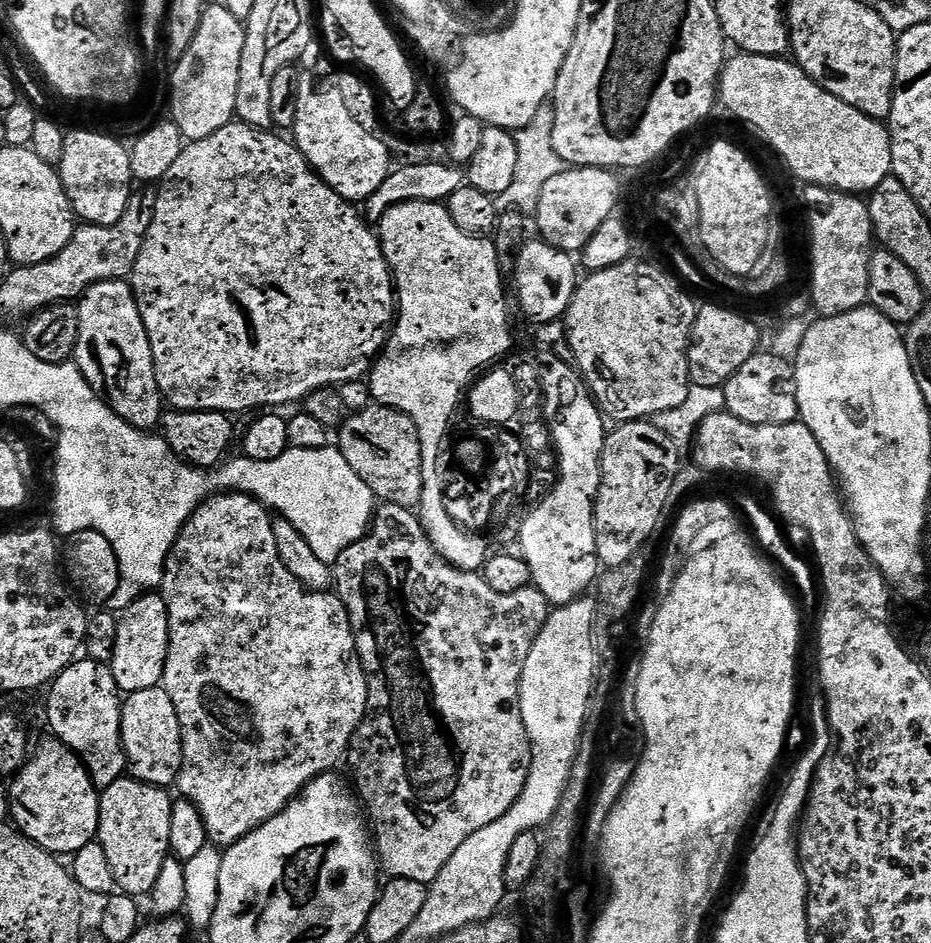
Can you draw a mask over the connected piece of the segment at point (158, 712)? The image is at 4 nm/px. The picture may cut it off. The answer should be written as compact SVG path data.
M162 686L150 690L138 690L127 693L122 704L122 742L128 759L127 771L132 772L132 780L142 784L153 784L164 790L175 785L182 766L182 730L178 726L178 710L174 710L174 702L170 702L170 694Z

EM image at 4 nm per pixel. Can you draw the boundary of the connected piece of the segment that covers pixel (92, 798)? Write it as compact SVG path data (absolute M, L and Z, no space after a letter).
M47 738L40 744L40 749L33 751L24 763L23 768L16 773L10 784L8 797L10 798L10 820L19 831L23 832L29 840L33 840L40 848L53 854L68 852L74 854L82 850L82 846L93 843L101 831L100 823L100 797L98 791L88 772L84 769L84 764L76 753L70 751L61 740Z

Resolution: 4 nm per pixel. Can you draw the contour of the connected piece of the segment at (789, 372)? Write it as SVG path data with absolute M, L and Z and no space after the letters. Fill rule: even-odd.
M758 350L748 358L742 369L722 386L725 411L751 425L793 423L799 419L797 402L784 390L785 384L791 385L795 379L795 367L787 357L772 350L764 351Z

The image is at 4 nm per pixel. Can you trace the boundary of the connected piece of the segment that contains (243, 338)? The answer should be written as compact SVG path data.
M239 122L222 126L222 130L210 134L210 138L185 143L174 166L170 166L163 180L159 181L154 222L150 222L150 230L146 230L130 283L142 314L142 322L146 326L146 334L150 338L160 395L179 412L237 414L248 412L251 408L272 410L275 404L299 405L314 390L335 388L351 380L367 377L376 357L388 343L398 305L396 283L392 281L392 271L384 257L379 235L353 201L344 200L308 165L291 139L283 140L275 134L280 135L272 130L251 128Z

